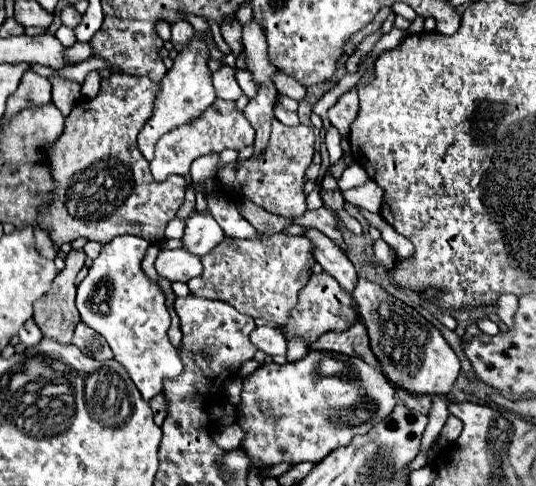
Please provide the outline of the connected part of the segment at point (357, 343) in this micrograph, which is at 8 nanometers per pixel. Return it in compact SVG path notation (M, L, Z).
M353 323L347 331L341 333L325 333L321 335L315 343L311 343L313 351L335 351L335 353L343 353L343 355L351 355L351 357L359 357L365 363L371 363L373 367L379 367L375 355L369 349L369 337L367 331L363 327L363 323Z

